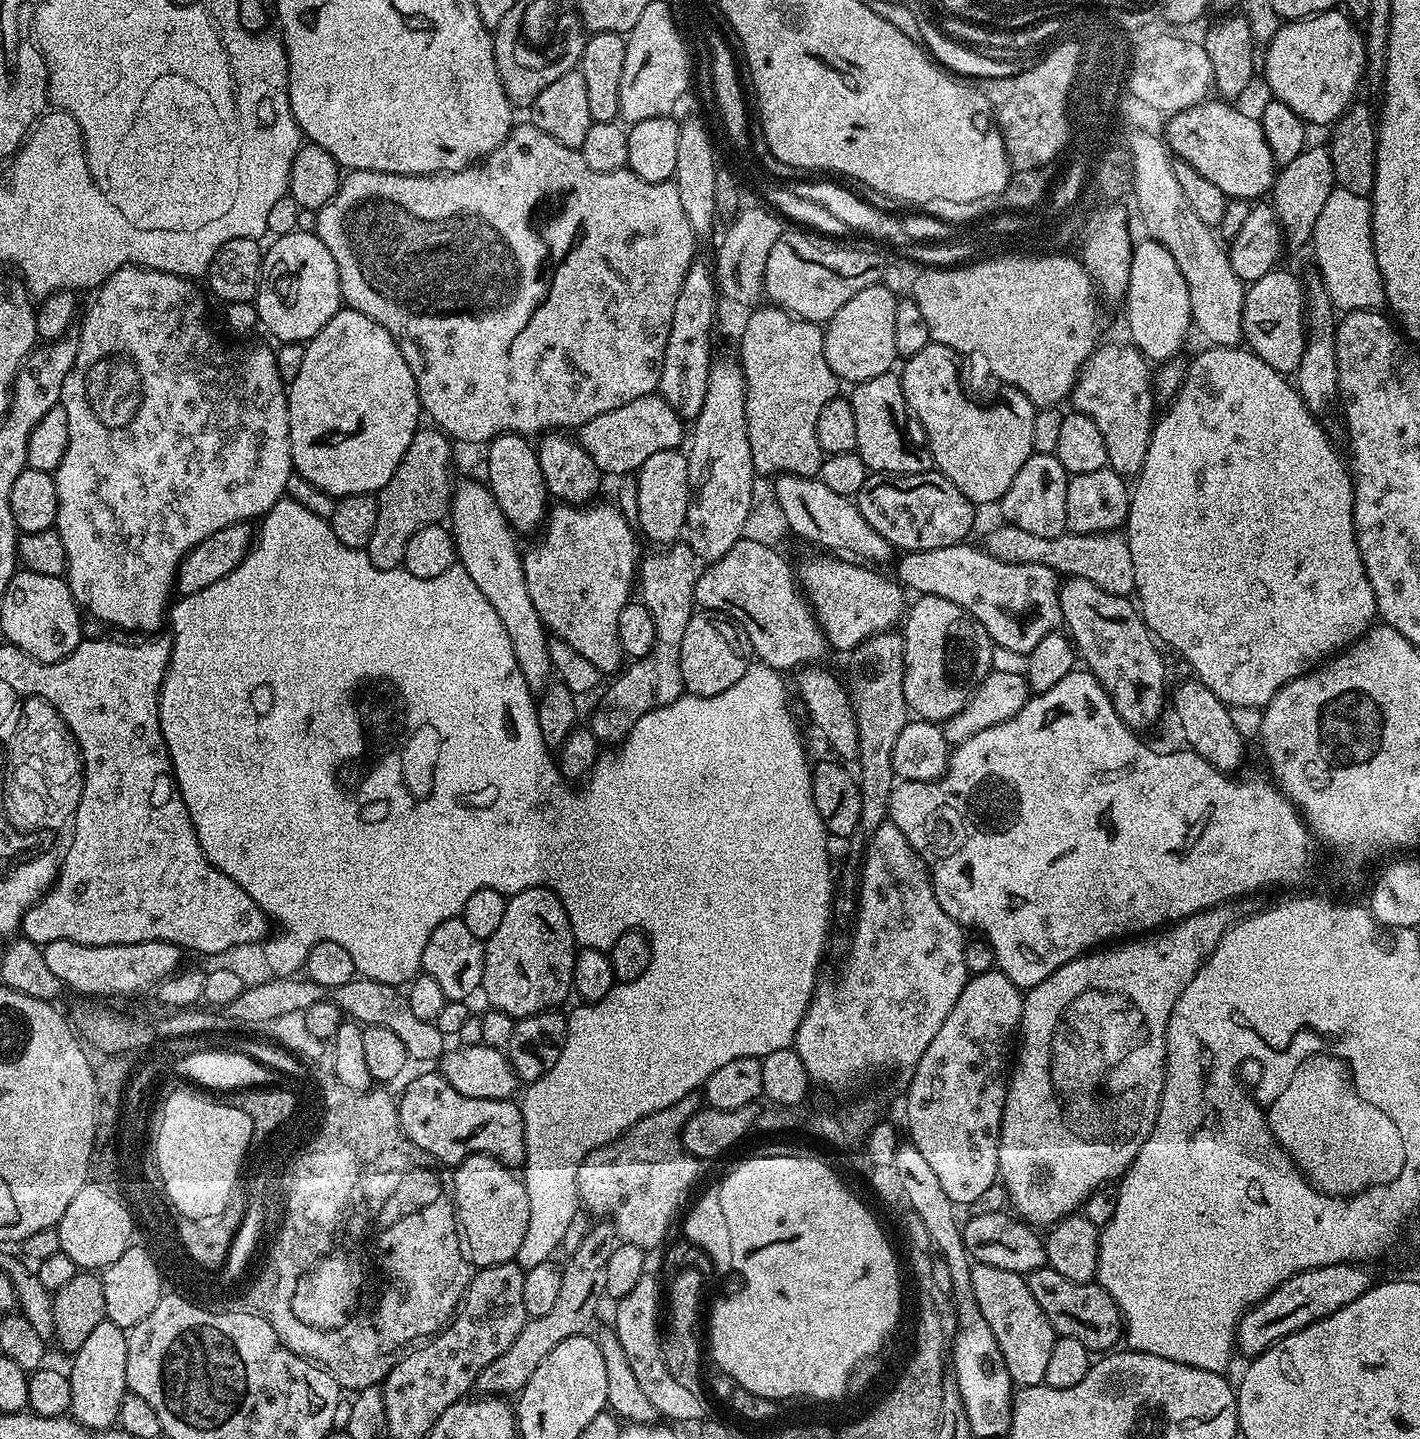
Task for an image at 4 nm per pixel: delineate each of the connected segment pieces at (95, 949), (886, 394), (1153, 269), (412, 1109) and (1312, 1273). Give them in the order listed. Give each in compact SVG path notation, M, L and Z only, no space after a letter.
M59 940L43 945L46 966L50 966L65 989L73 988L84 998L100 998L96 996L136 996L139 992L151 993L167 976L173 975L181 967L182 949L170 942L138 942L137 944L111 944L110 946L90 946L69 940Z
M895 371L878 374L878 378L870 378L855 385L851 391L850 399L858 434L855 451L869 473L886 472L905 476L933 471L932 454L927 447L912 448L911 442L904 437L903 424L910 420L910 413L902 394L902 382Z
M1144 238L1132 249L1129 289L1126 293L1128 304L1128 332L1131 343L1135 344L1149 361L1168 362L1180 352L1188 331L1193 331L1190 290L1178 262L1157 240Z
M432 1070L432 1072L424 1072L421 1076L414 1077L413 1080L405 1086L404 1093L399 1093L398 1103L400 1109L401 1130L414 1146L420 1147L425 1151L426 1157L428 1158L441 1160L442 1163L449 1164L449 1166L458 1165L462 1163L467 1156L475 1156L477 1154L492 1156L495 1160L501 1160L503 1164L509 1166L520 1166L524 1163L524 1123L522 1122L519 1103L513 1102L511 1099L487 1100L486 1098L466 1098L466 1094L458 1094L458 1090L454 1090L454 1086L450 1086L450 1082L446 1082L446 1078L441 1076L439 1071Z
M1360 1262L1327 1264L1286 1278L1286 1282L1282 1282L1270 1295L1248 1309L1240 1320L1236 1329L1236 1348L1239 1355L1241 1352L1242 1355L1248 1356L1247 1358L1255 1358L1271 1344L1285 1340L1290 1334L1354 1302L1354 1298L1361 1296L1374 1283L1374 1277L1363 1268L1364 1266Z

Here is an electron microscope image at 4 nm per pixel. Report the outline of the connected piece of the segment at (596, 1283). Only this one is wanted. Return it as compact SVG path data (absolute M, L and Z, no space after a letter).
M593 1223L582 1246L570 1253L568 1261L563 1261L559 1295L551 1311L541 1317L529 1318L522 1326L522 1334L514 1338L514 1346L510 1346L506 1354L496 1358L490 1366L486 1366L486 1370L482 1370L482 1374L478 1374L474 1385L477 1393L490 1396L508 1394L504 1392L519 1393L526 1386L526 1382L530 1382L530 1374L534 1374L534 1370L542 1366L542 1358L546 1358L546 1354L550 1354L550 1350L554 1350L558 1342L566 1342L566 1338L574 1338L589 1331L588 1327L600 1308L600 1300L605 1299L606 1266L617 1243L615 1223Z

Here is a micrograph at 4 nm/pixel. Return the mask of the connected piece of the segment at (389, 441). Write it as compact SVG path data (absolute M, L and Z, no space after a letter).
M344 306L340 311L318 330L318 334L310 341L304 344L304 353L302 354L302 367L298 370L298 378L294 378L292 384L287 385L288 394L288 413L290 414L290 454L292 455L292 467L297 477L301 476L308 484L313 484L320 492L329 492L332 498L341 496L362 496L365 494L379 493L380 489L390 482L394 470L398 470L398 462L402 462L402 454L406 454L406 446L414 438L414 434L422 424L422 409L418 390L414 386L414 374L410 374L410 366L406 366L406 358L402 358L402 350L390 338L378 322L366 318L366 314L358 314L353 308Z

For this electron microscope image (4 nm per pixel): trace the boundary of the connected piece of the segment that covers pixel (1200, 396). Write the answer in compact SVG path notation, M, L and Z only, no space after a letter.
M1219 346L1205 347L1205 352L1200 352L1193 358L1189 364L1186 364L1184 380L1180 384L1180 388L1176 391L1175 396L1171 399L1168 413L1161 415L1155 421L1152 437L1150 438L1150 446L1146 450L1146 458L1144 465L1140 467L1138 475L1135 477L1136 488L1131 489L1130 499L1128 502L1128 518L1126 521L1126 535L1128 537L1128 545L1130 546L1130 558L1134 561L1134 582L1136 583L1135 595L1140 596L1138 599L1138 607L1140 615L1144 617L1148 628L1152 631L1153 637L1161 645L1169 644L1186 663L1192 667L1191 675L1209 688L1213 694L1220 699L1224 704L1231 706L1233 709L1239 708L1256 708L1263 709L1265 704L1268 704L1274 694L1284 684L1289 684L1294 678L1303 676L1305 672L1311 672L1321 662L1327 661L1333 654L1339 653L1341 650L1353 645L1369 628L1373 627L1374 621L1377 619L1376 603L1374 602L1374 590L1370 586L1370 582L1366 578L1366 570L1362 566L1362 558L1358 550L1358 542L1354 534L1354 518L1352 517L1352 506L1354 498L1352 494L1352 473L1349 465L1340 461L1340 456L1336 453L1336 448L1333 441L1330 439L1327 432L1324 431L1324 425L1313 412L1304 404L1303 398L1296 391L1293 381L1289 379L1285 373L1276 372L1266 362L1262 362L1262 358L1258 358L1251 350L1244 346L1233 346L1230 348L1222 348Z

